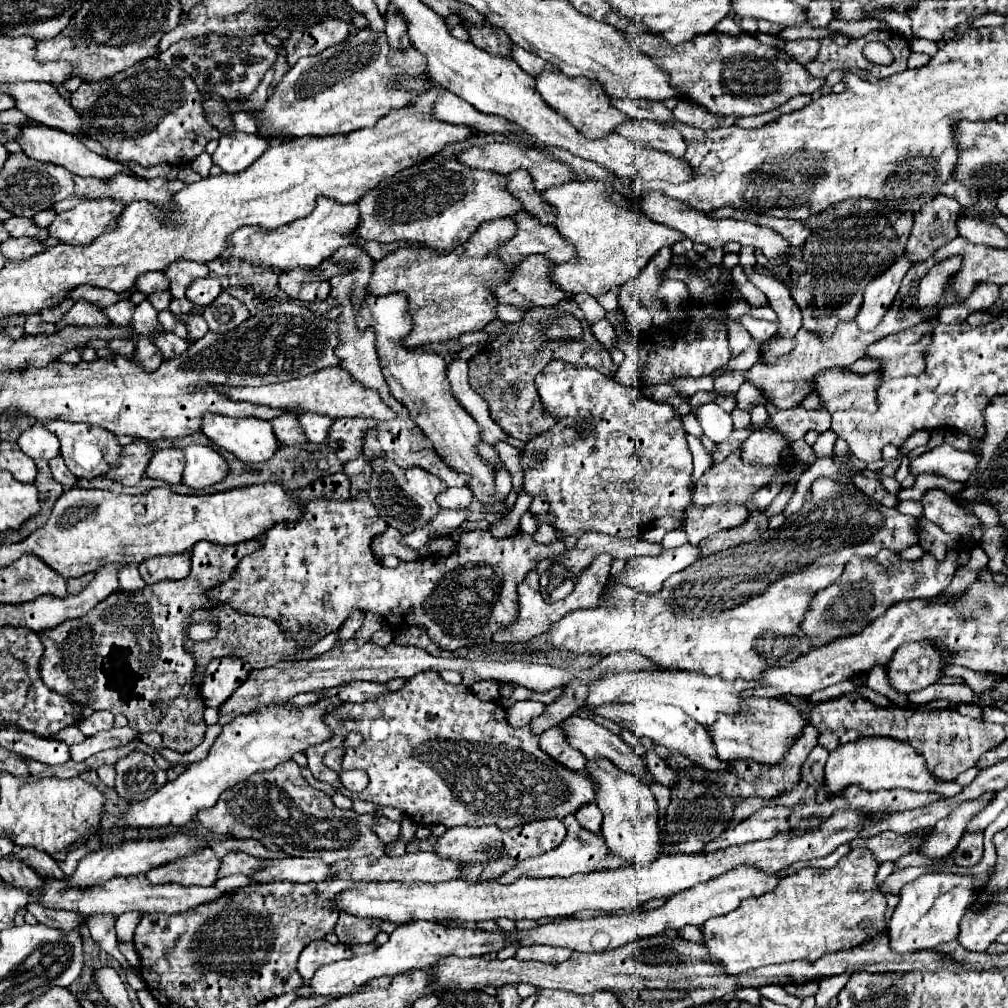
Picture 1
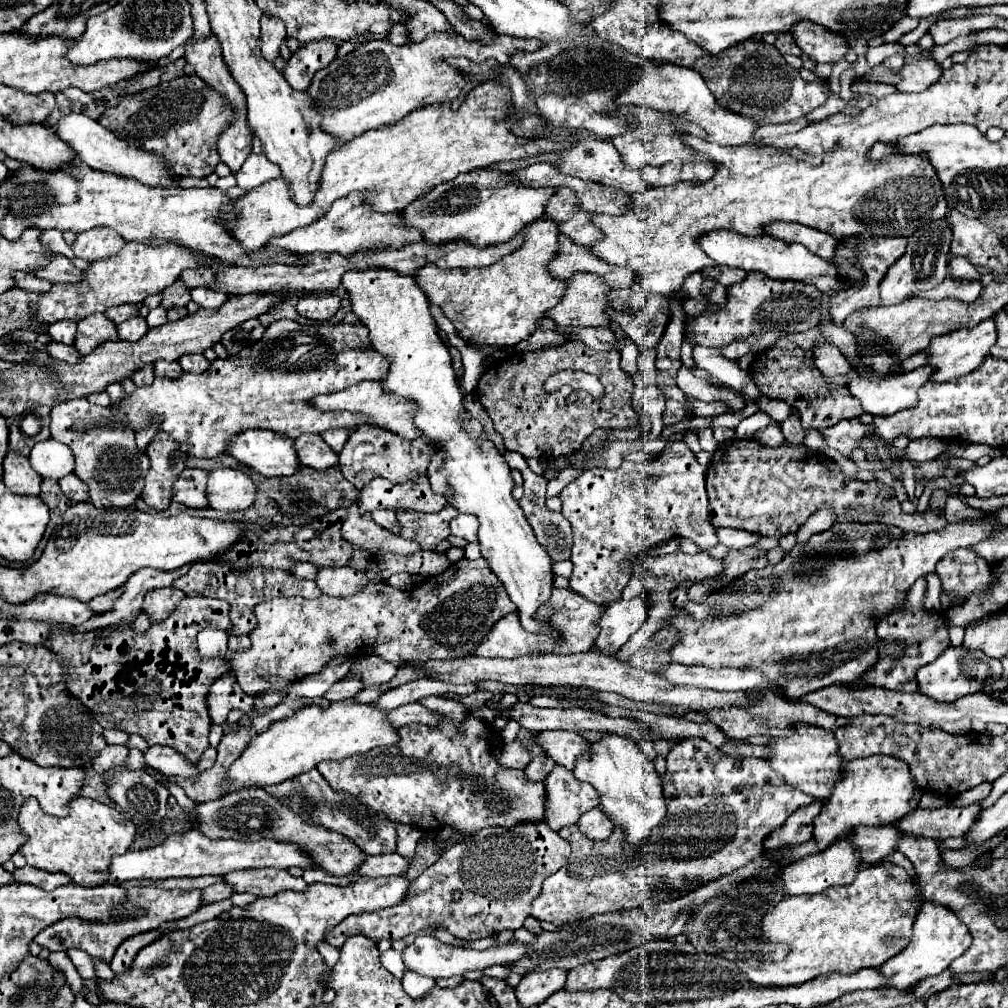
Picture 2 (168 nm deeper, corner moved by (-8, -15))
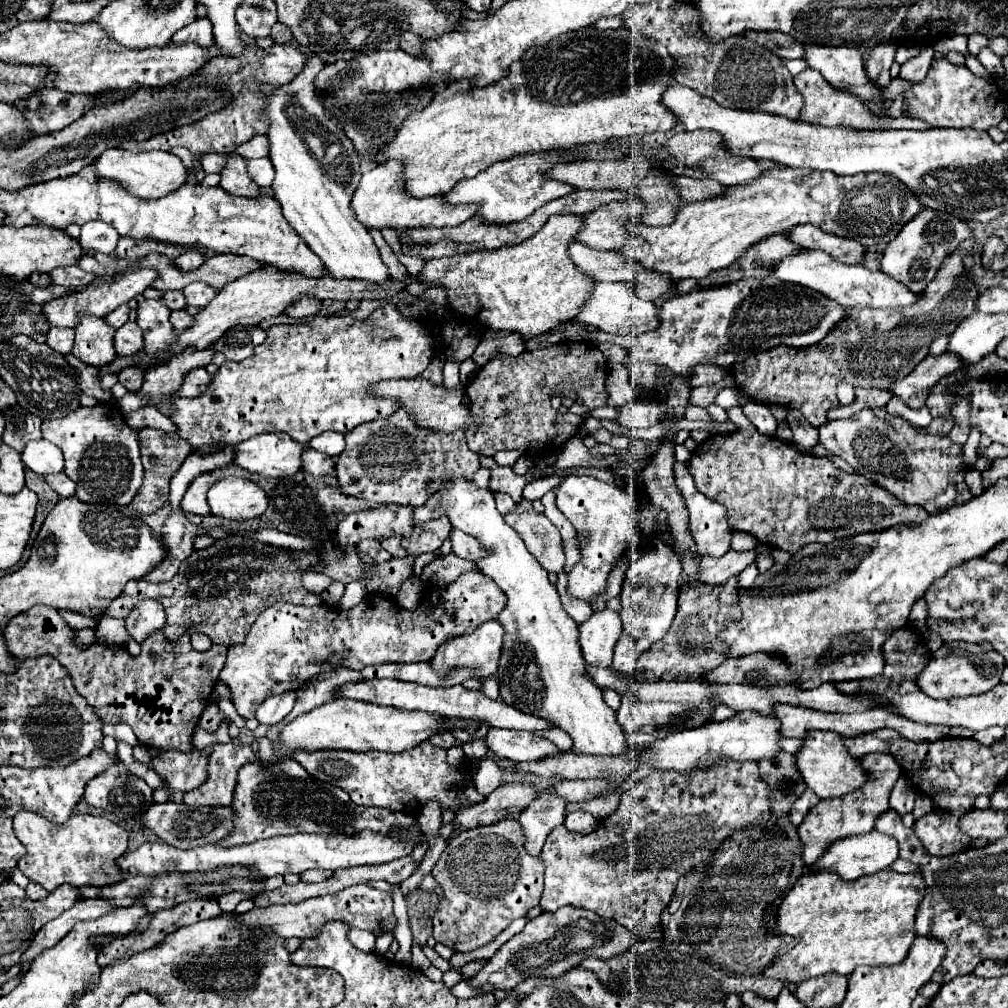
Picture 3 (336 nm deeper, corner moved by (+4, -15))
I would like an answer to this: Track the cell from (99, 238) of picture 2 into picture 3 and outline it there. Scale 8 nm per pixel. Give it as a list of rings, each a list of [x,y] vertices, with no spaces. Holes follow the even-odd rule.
[[[89,221],[81,227],[79,243],[85,251],[97,251],[97,253],[113,253],[117,247],[119,235],[113,227],[101,221]]]

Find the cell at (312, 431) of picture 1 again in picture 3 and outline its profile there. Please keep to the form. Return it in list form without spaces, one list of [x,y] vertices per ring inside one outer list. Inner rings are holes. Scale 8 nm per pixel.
[[[321,433],[321,435],[317,435],[317,437],[313,437],[311,441],[309,441],[309,447],[313,447],[315,451],[321,451],[321,453],[325,453],[325,455],[331,455],[331,457],[337,457],[337,455],[341,455],[341,451],[345,449],[345,439],[343,439],[343,435],[341,433]]]

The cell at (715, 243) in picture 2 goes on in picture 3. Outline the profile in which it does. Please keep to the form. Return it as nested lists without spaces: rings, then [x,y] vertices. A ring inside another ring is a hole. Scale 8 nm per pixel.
[[[801,251],[797,255],[787,255],[779,267],[773,271],[775,277],[809,287],[825,297],[845,305],[845,307],[907,307],[917,303],[919,295],[913,293],[907,285],[895,281],[893,277],[881,271],[869,271],[863,265],[847,265],[831,259],[823,251]]]

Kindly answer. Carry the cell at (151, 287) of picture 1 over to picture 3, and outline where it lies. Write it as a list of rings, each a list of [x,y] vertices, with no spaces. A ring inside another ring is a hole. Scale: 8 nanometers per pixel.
[[[167,291],[163,295],[163,301],[169,309],[187,309],[187,303],[185,303],[185,297],[181,291]]]

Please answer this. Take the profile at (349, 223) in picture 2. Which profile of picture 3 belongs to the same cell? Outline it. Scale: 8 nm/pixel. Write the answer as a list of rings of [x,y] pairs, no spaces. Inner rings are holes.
[[[379,163],[371,171],[363,173],[361,183],[353,195],[351,207],[365,227],[397,227],[397,229],[413,229],[413,227],[447,227],[459,225],[473,217],[473,207],[453,207],[445,203],[445,195],[433,195],[425,199],[413,199],[413,195],[405,195],[405,177],[401,171],[401,163]]]

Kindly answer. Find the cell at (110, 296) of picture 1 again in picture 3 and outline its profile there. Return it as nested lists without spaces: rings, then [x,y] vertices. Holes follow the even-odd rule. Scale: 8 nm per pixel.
[[[121,305],[119,309],[115,309],[113,313],[109,313],[109,315],[105,317],[105,321],[107,321],[111,327],[123,327],[123,325],[127,323],[127,319],[129,319],[129,307],[127,307],[127,305]]]

